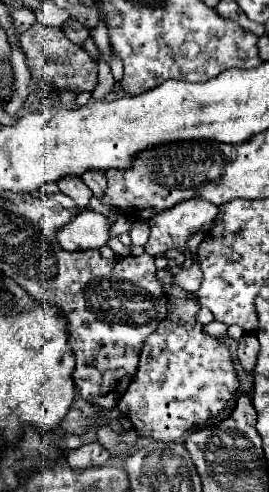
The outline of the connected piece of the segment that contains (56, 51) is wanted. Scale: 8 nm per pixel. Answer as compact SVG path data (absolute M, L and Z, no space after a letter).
M35 21L31 29L19 35L19 45L27 57L27 67L33 67L33 77L43 83L53 83L57 89L69 89L73 93L93 91L97 85L97 65L83 51L83 47L71 43L65 33L43 33L43 23Z

